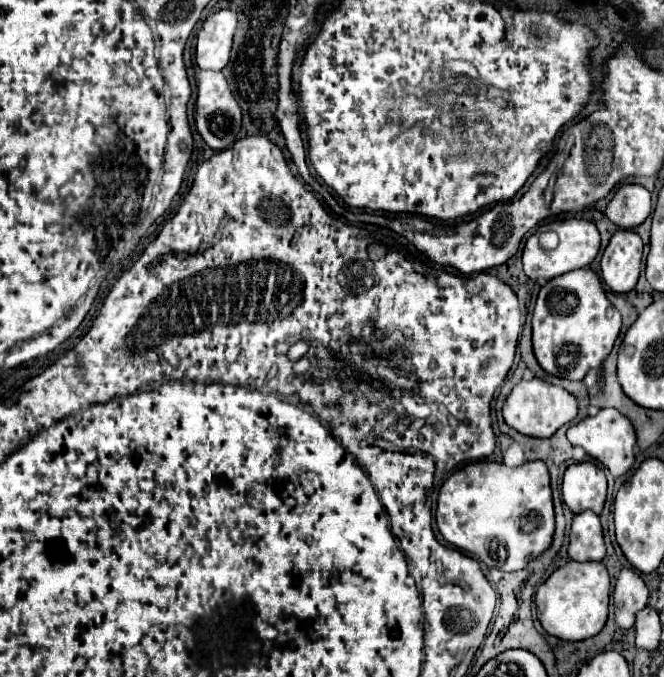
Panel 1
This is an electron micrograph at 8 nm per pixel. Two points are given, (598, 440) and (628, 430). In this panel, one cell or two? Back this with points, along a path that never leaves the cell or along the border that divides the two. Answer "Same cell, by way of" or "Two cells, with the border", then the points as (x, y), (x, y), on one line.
Same cell, by way of (613, 433)

